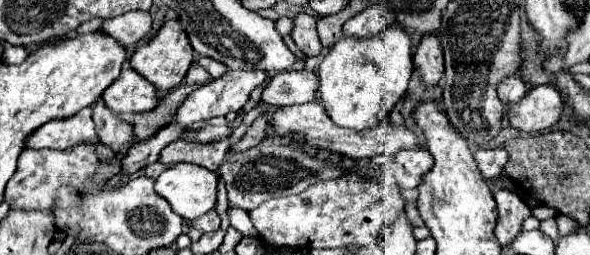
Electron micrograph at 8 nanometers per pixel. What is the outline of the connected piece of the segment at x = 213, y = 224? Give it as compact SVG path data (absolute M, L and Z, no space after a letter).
M205 214L203 218L191 220L189 226L191 228L199 228L201 232L211 232L211 230L217 230L219 228L219 220L215 220L215 214Z

